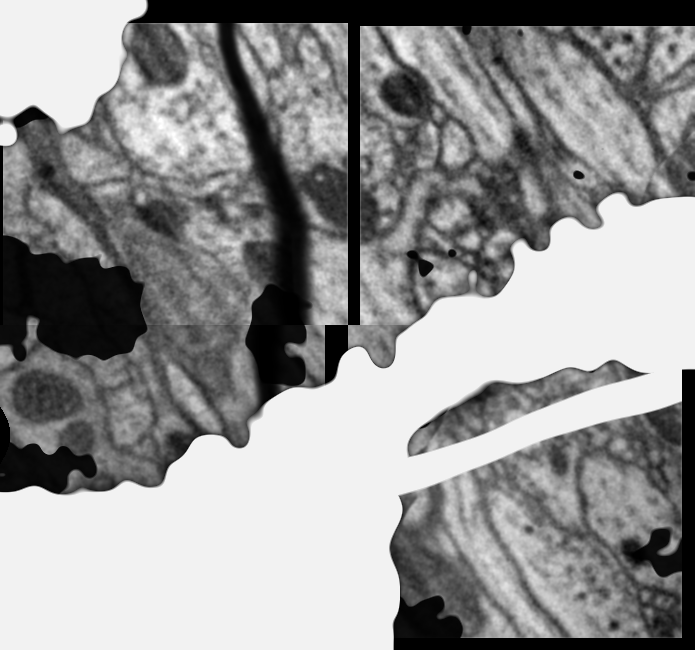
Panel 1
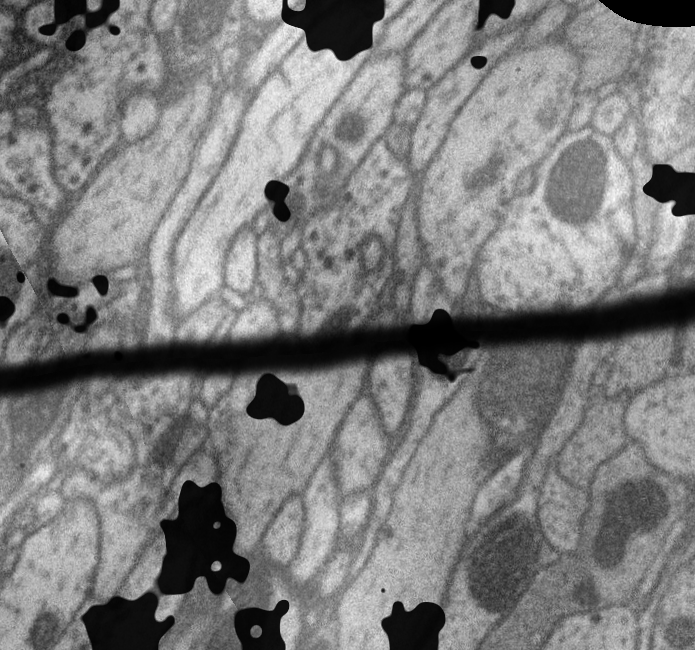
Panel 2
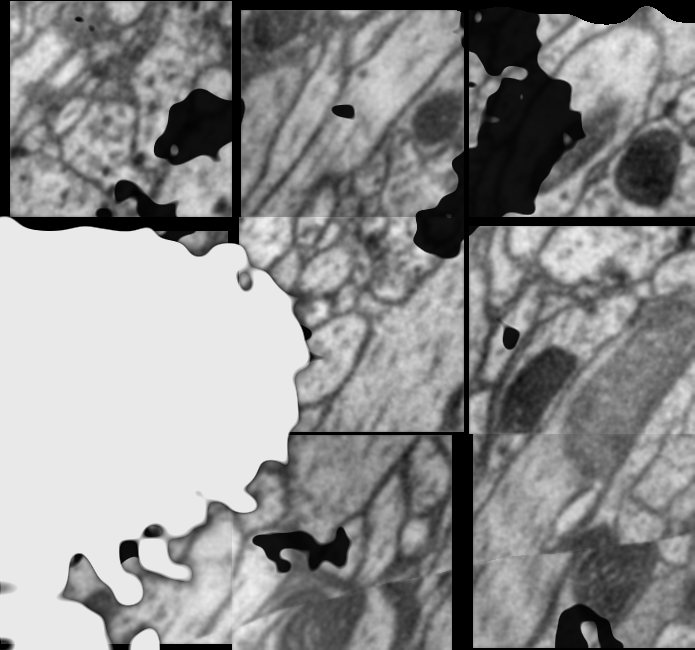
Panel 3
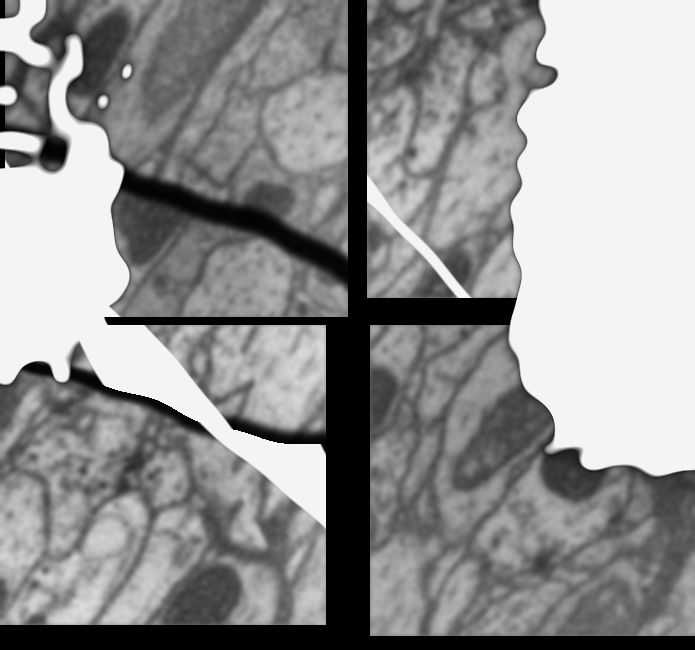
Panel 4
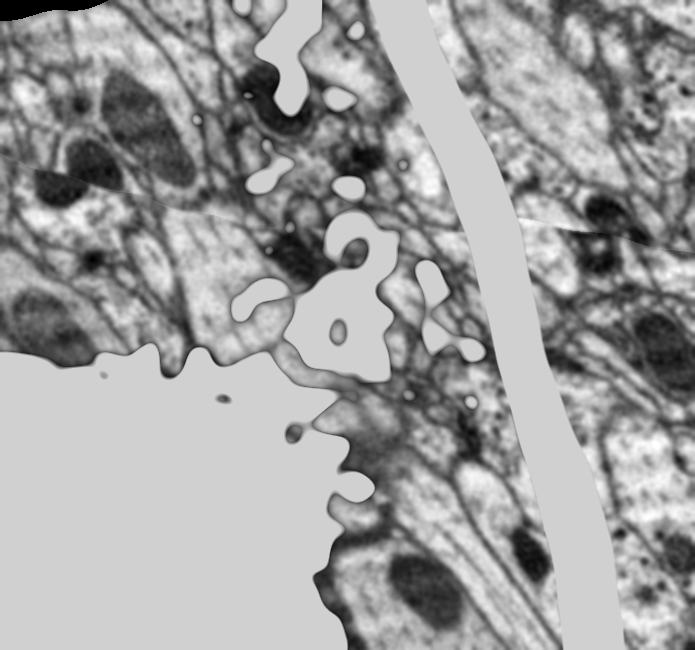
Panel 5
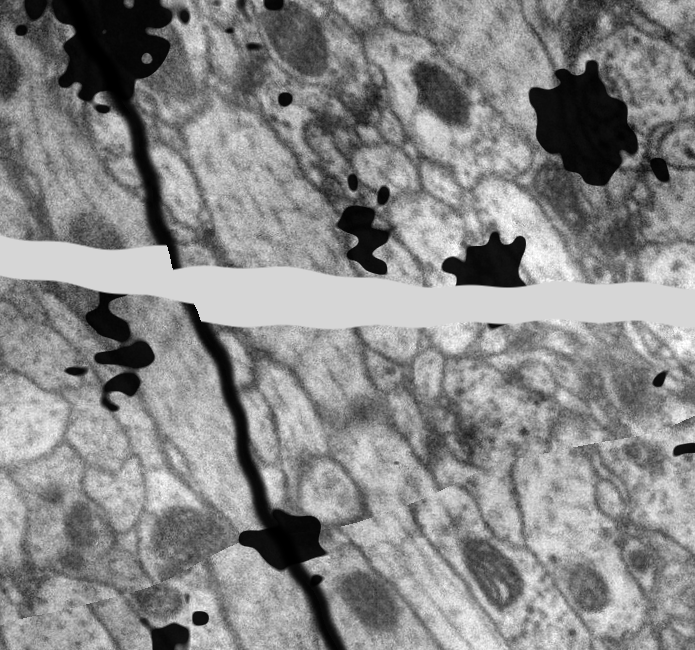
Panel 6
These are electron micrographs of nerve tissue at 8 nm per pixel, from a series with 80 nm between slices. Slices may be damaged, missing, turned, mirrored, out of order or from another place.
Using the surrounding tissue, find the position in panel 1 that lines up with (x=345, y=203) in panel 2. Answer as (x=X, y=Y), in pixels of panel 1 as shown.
(x=336, y=88)

